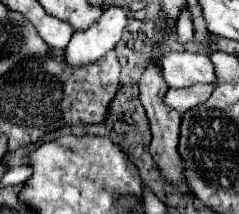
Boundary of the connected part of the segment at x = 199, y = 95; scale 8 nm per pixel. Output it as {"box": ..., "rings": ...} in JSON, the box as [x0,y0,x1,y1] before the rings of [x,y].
{"box":[165,83,217,113],"rings":[[[197,83],[191,87],[183,87],[183,89],[169,89],[165,95],[165,103],[173,109],[177,109],[179,113],[185,113],[187,109],[207,101],[207,97],[213,93],[217,83]]]}

